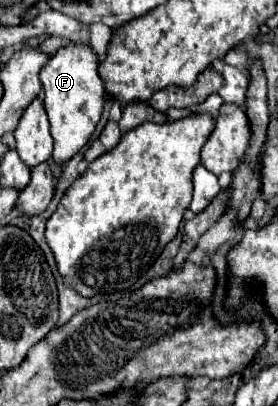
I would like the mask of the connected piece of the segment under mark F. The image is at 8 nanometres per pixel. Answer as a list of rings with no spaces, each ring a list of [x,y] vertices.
[[[72,42],[56,50],[40,72],[44,88],[44,108],[50,120],[50,134],[54,138],[54,162],[70,160],[92,136],[104,106],[104,84],[98,76],[98,56],[84,42]]]

